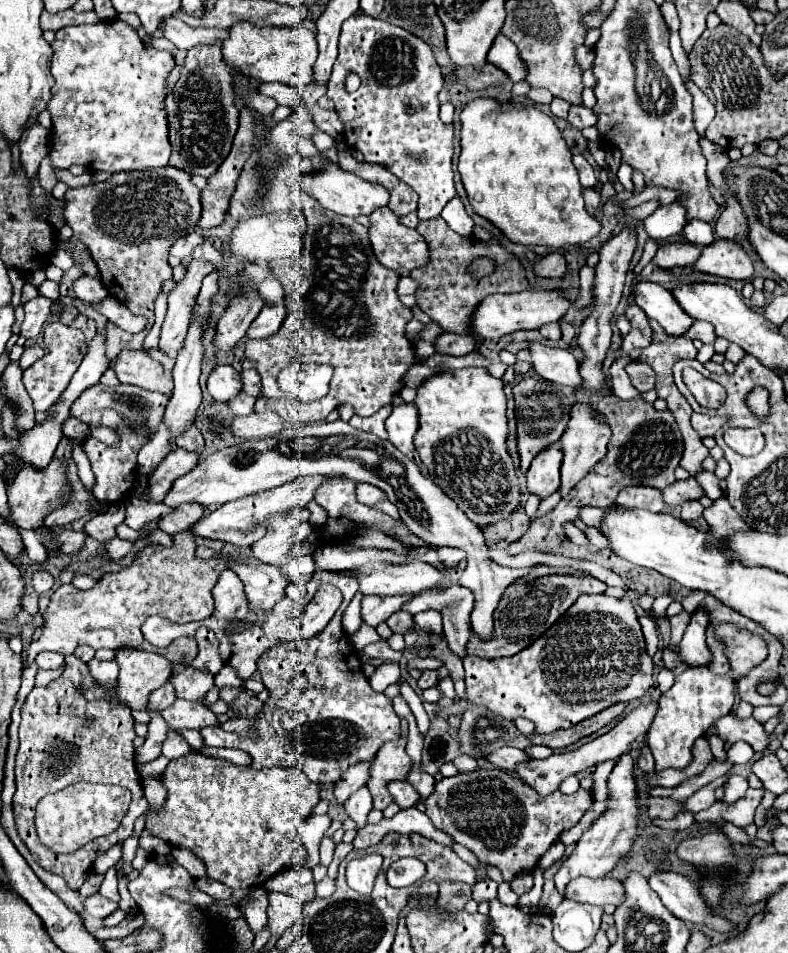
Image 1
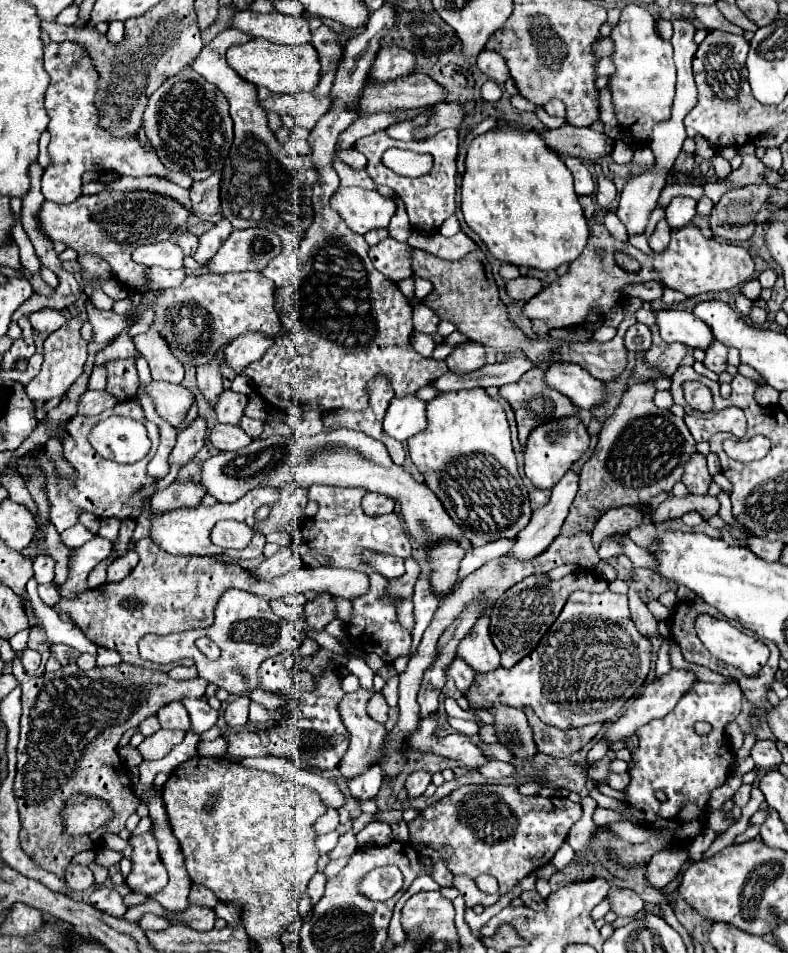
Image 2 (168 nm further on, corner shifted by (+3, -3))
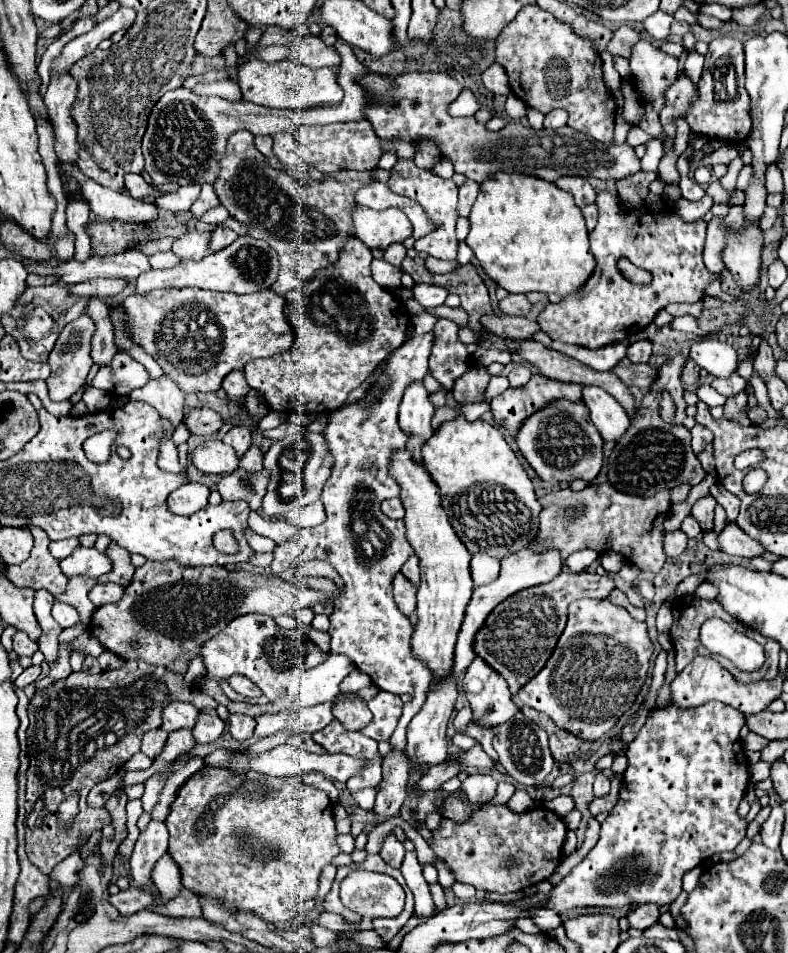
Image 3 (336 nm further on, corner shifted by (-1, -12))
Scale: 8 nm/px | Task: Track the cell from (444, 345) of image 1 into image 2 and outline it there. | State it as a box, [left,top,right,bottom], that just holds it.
[446,342,486,376]

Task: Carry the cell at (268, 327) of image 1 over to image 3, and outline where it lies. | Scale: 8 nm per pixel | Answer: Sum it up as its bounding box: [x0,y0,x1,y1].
[222,369,250,401]

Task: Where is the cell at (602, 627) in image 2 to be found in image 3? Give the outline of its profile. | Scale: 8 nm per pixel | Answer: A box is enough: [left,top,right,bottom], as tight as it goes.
[512,599,654,739]

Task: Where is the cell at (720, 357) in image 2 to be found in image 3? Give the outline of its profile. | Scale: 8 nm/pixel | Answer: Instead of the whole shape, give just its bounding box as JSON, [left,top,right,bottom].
[712,371,746,397]

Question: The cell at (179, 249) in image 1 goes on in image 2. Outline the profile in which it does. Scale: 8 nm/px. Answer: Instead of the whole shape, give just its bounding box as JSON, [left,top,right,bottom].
[132,242,182,268]

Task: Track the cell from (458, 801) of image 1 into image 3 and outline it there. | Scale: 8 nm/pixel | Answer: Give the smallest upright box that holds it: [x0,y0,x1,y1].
[428,803,568,893]

